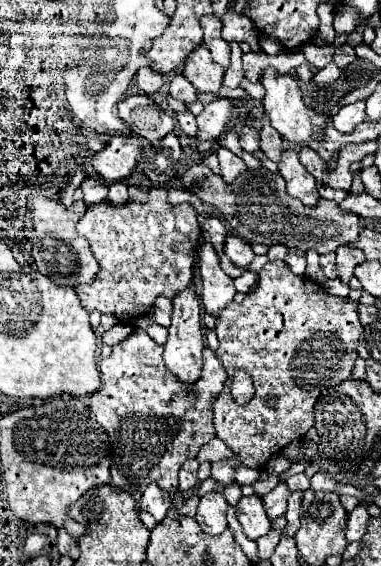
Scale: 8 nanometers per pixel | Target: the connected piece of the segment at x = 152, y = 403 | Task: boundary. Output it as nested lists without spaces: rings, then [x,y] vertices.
[[[133,330],[129,338],[121,340],[121,344],[113,346],[113,352],[109,358],[99,362],[99,372],[103,376],[101,390],[89,394],[89,410],[95,414],[97,422],[105,428],[111,440],[111,486],[123,492],[141,494],[149,482],[157,482],[159,488],[163,488],[169,494],[175,494],[177,484],[177,472],[183,466],[187,458],[195,458],[199,448],[207,444],[211,438],[215,438],[213,428],[213,400],[223,390],[227,372],[221,366],[221,360],[211,352],[209,348],[203,350],[203,374],[193,384],[193,394],[187,390],[185,384],[181,384],[163,364],[161,360],[163,346],[157,344],[145,330]]]

